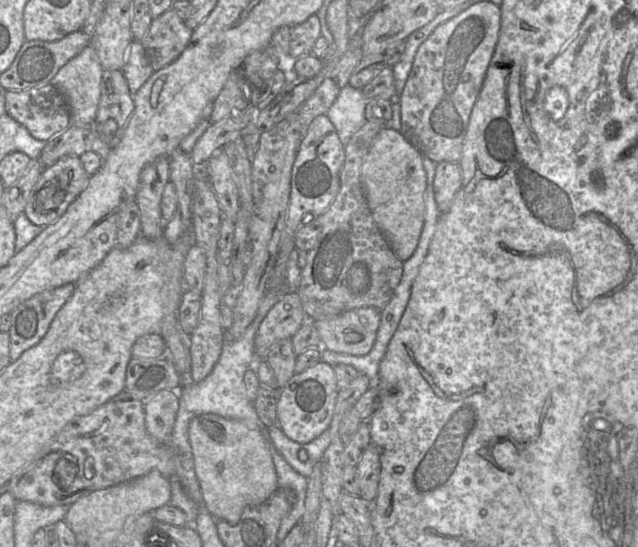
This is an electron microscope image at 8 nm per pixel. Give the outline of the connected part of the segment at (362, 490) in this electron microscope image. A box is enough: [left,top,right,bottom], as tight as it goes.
[344,444,380,501]

